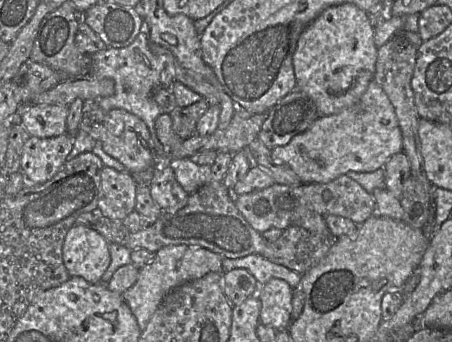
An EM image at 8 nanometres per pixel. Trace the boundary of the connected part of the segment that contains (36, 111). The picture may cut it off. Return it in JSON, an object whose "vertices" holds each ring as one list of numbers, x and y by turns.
{"vertices":[[32,105,22,115,22,125,30,136,50,138,67,133,68,106]]}

